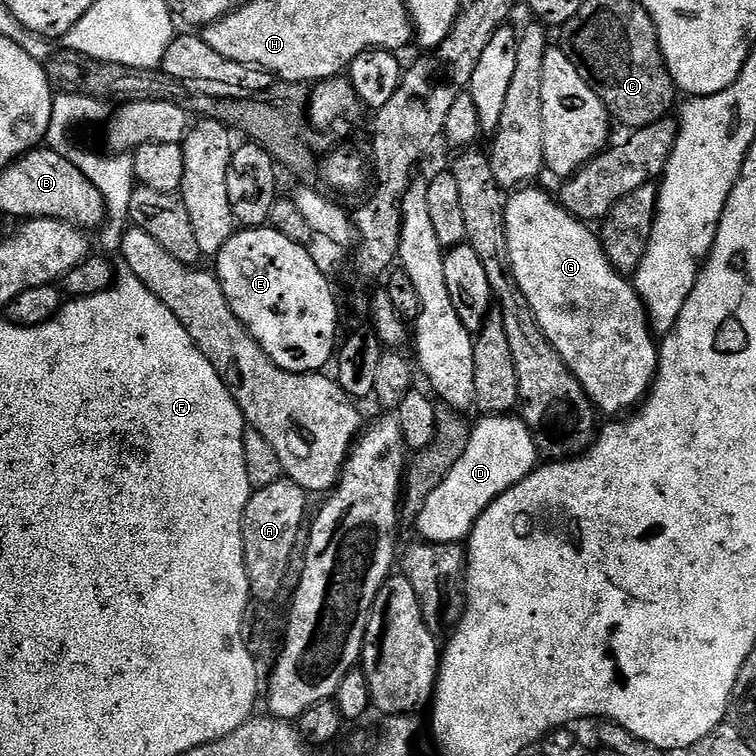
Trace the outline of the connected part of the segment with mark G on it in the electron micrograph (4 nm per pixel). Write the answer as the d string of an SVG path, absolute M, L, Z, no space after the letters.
M524 186L513 191L509 195L512 197L509 200L507 197L503 205L504 248L510 279L540 335L560 356L578 388L580 384L581 390L596 403L597 410L605 412L608 418L631 413L647 396L656 378L658 344L648 327L644 303L635 287L619 272L613 271L593 229L591 232L588 229L591 227L563 212L553 199L551 201L542 189L536 187Z

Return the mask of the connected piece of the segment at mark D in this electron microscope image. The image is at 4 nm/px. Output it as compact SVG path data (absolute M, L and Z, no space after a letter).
M505 414L502 416L484 416L480 418L480 422L475 426L475 424L471 427L471 430L468 433L467 446L465 446L464 452L462 452L462 456L460 456L459 460L454 464L451 468L450 472L446 476L445 480L443 480L442 484L428 496L427 500L425 500L425 504L420 511L417 520L415 522L414 528L415 531L418 530L419 536L425 543L430 544L458 544L462 541L465 541L472 532L473 526L476 524L477 519L484 513L486 506L490 504L490 502L497 500L501 496L502 493L505 493L506 490L512 489L514 485L518 482L524 480L529 474L535 469L540 462L540 455L534 446L532 435L529 432L529 428L525 426L524 421L520 419L520 417Z

